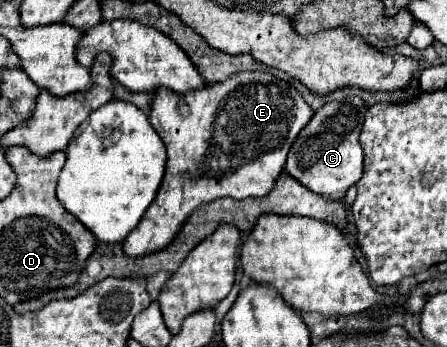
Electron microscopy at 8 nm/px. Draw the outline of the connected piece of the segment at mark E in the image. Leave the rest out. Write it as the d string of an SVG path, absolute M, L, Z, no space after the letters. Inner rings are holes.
M240 72L224 82L206 84L204 88L192 90L188 94L174 94L166 88L160 88L154 96L148 118L168 150L166 174L154 202L144 212L140 224L126 236L124 254L136 258L166 248L176 238L176 232L180 232L180 224L184 224L184 220L188 220L188 216L206 202L226 196L234 200L244 200L250 196L266 196L274 188L280 172L284 170L292 142L296 140L304 124L308 124L312 114L314 112L304 102L302 94L270 72ZM178 100L184 100L190 106L188 116L180 116L176 112Z

